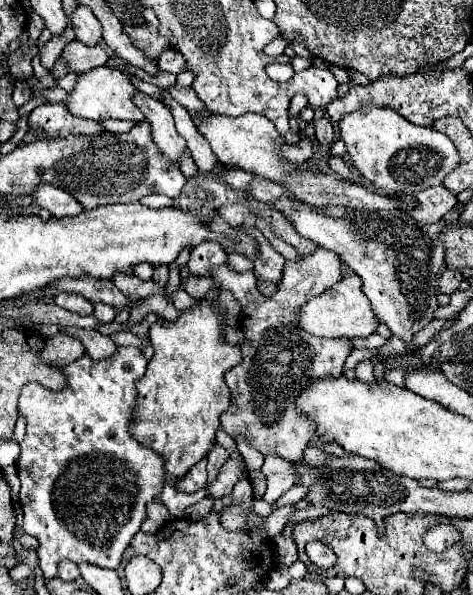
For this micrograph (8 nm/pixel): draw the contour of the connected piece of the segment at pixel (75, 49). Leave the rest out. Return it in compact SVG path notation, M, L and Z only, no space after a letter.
M71 41L65 45L59 59L65 59L69 73L85 73L93 67L101 67L107 63L107 51L103 47L87 47L79 41Z

